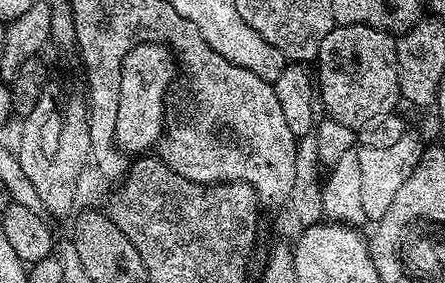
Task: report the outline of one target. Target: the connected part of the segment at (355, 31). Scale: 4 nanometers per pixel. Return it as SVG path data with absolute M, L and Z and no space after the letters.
M333 24L314 62L318 101L331 120L359 131L366 122L397 112L396 101L401 100L401 95L396 42L397 38L384 29Z

